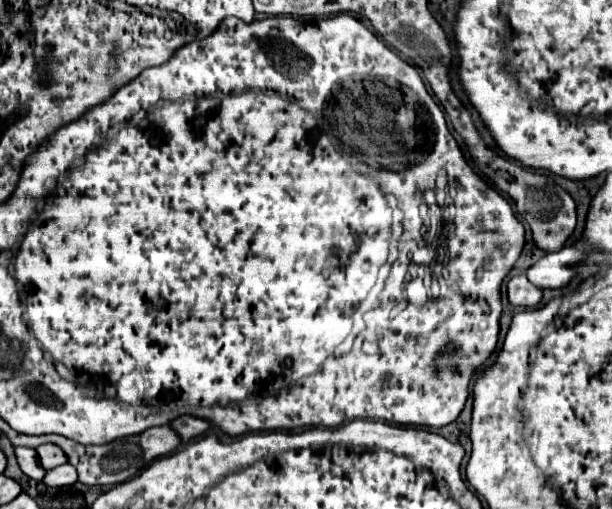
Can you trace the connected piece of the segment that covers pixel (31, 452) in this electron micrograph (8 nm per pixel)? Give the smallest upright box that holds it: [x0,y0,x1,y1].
[16,448,46,482]

